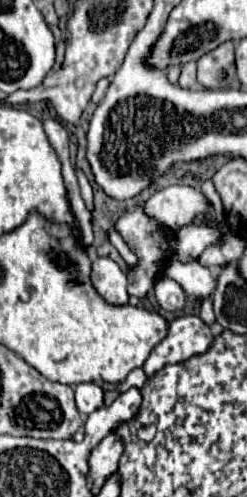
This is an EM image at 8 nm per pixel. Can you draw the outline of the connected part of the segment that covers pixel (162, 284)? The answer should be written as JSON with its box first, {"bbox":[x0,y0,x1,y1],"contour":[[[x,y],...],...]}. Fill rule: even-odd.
{"bbox":[155,277,185,311],"contour":[[[161,277],[155,283],[155,299],[159,303],[161,309],[165,311],[181,311],[185,305],[185,293],[181,289],[181,285],[169,277]]]}

